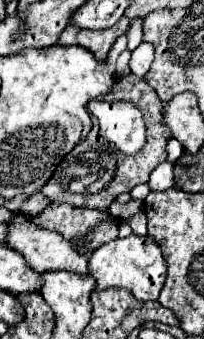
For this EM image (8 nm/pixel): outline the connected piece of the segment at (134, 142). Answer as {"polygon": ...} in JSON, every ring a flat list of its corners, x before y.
{"polygon":[[91,101,87,105,99,119,99,135,113,141,123,153,133,155,145,141,145,121,141,109,129,101]]}

